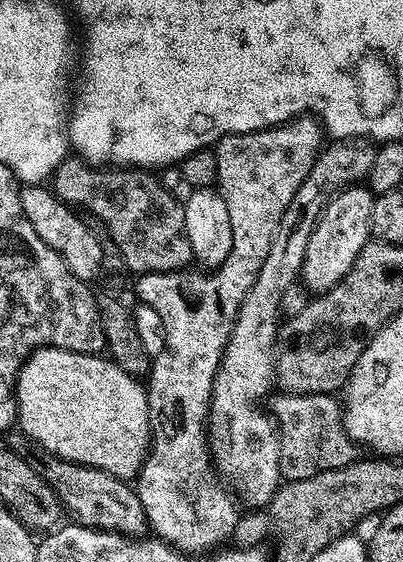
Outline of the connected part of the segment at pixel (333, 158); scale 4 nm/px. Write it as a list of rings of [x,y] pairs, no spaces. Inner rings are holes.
[[[333,139],[322,148],[317,154],[315,163],[303,179],[299,191],[291,195],[291,203],[287,203],[287,211],[283,211],[283,219],[279,219],[279,227],[271,239],[271,251],[267,251],[267,259],[263,259],[263,267],[259,267],[259,275],[247,291],[243,303],[239,307],[237,317],[233,320],[231,330],[231,353],[233,349],[233,401],[218,400],[214,404],[217,413],[221,413],[221,421],[217,421],[217,437],[221,441],[229,441],[233,437],[233,449],[237,449],[237,472],[231,477],[232,488],[237,488],[236,496],[242,506],[253,511],[261,511],[273,500],[273,494],[277,492],[282,484],[283,478],[279,467],[279,455],[281,454],[281,439],[278,426],[274,418],[264,409],[261,404],[265,401],[265,396],[272,389],[275,389],[275,378],[277,375],[277,354],[279,352],[279,322],[281,317],[281,300],[285,297],[285,292],[293,285],[293,280],[301,277],[303,259],[307,255],[307,243],[311,239],[311,231],[315,231],[317,221],[321,217],[325,205],[334,193],[340,193],[350,183],[360,182],[368,178],[375,161],[378,146],[369,139]]]

